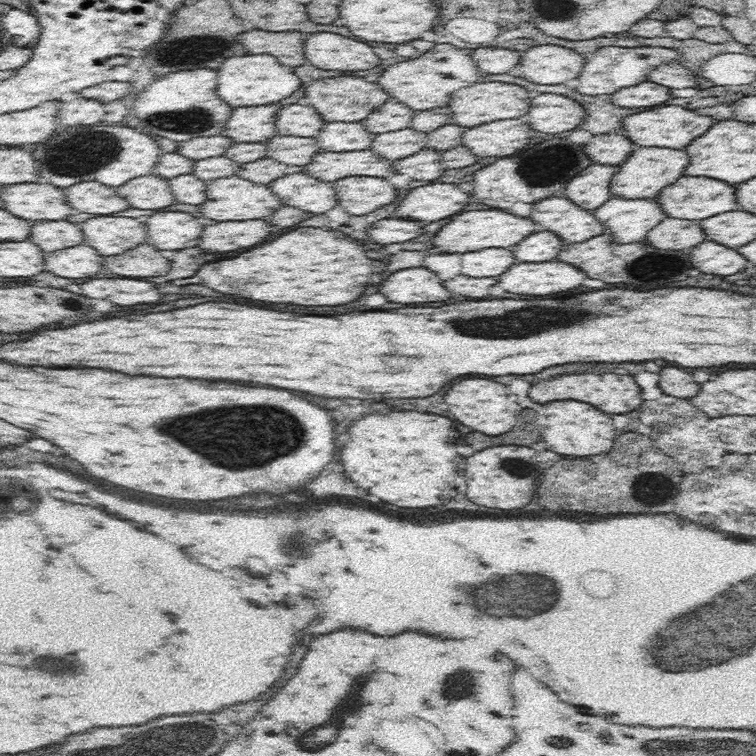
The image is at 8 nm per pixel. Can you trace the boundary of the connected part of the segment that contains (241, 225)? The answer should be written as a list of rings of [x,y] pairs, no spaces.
[[[266,219],[247,221],[217,221],[204,225],[200,235],[200,248],[206,252],[234,252],[260,244],[270,236],[271,224]]]

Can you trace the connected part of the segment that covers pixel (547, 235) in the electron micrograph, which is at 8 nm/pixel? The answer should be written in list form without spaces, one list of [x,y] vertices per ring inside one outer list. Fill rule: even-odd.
[[[537,230],[512,247],[516,262],[548,262],[558,256],[563,246],[562,239],[548,230]]]

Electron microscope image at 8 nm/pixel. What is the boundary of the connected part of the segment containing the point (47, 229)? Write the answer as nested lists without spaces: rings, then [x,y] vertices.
[[[67,220],[56,222],[38,222],[32,226],[30,240],[42,248],[42,252],[54,252],[62,248],[70,248],[82,242],[83,230],[80,224]]]

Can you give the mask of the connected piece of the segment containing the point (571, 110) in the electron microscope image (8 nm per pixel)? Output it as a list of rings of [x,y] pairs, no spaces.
[[[544,93],[530,99],[528,124],[535,133],[571,132],[585,116],[586,111],[579,102],[562,94]]]

